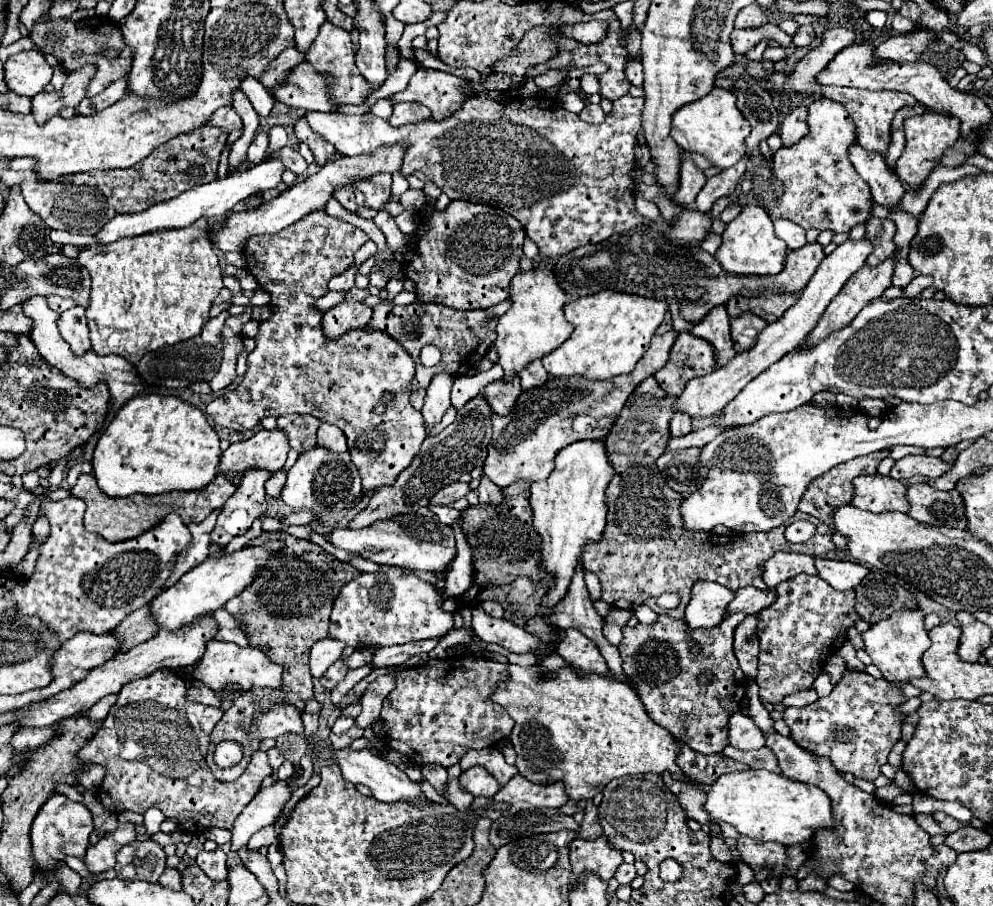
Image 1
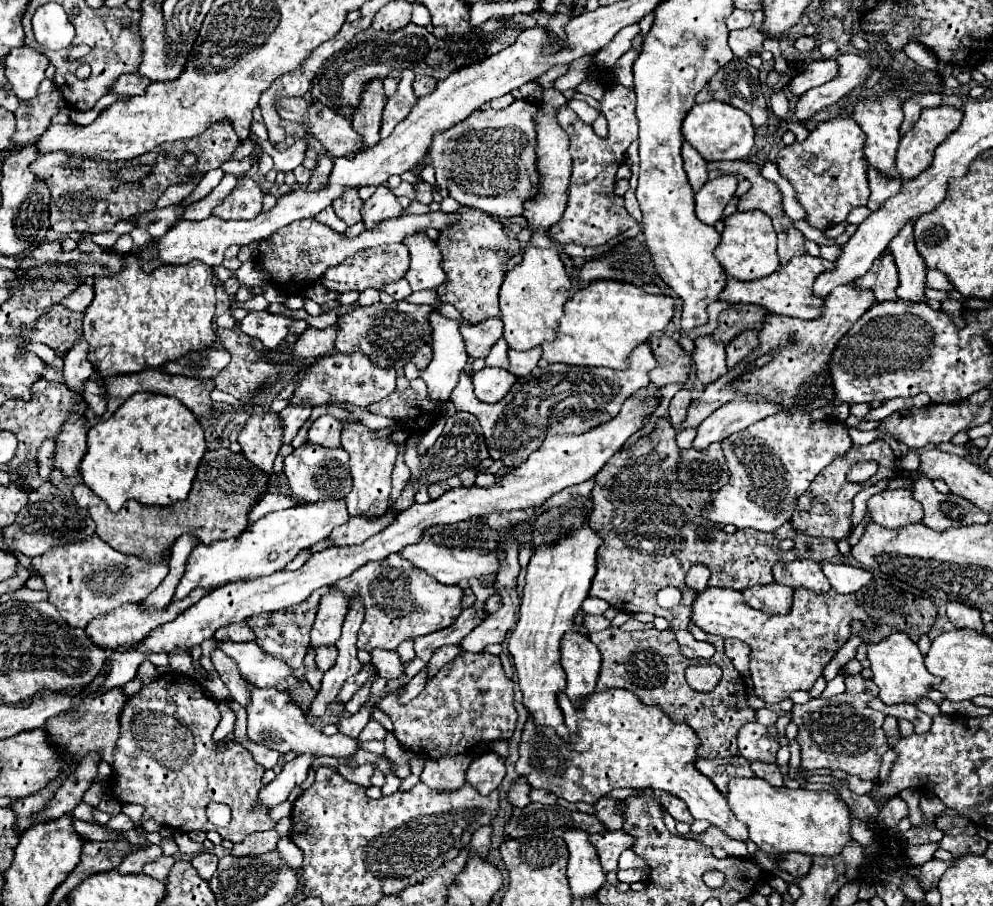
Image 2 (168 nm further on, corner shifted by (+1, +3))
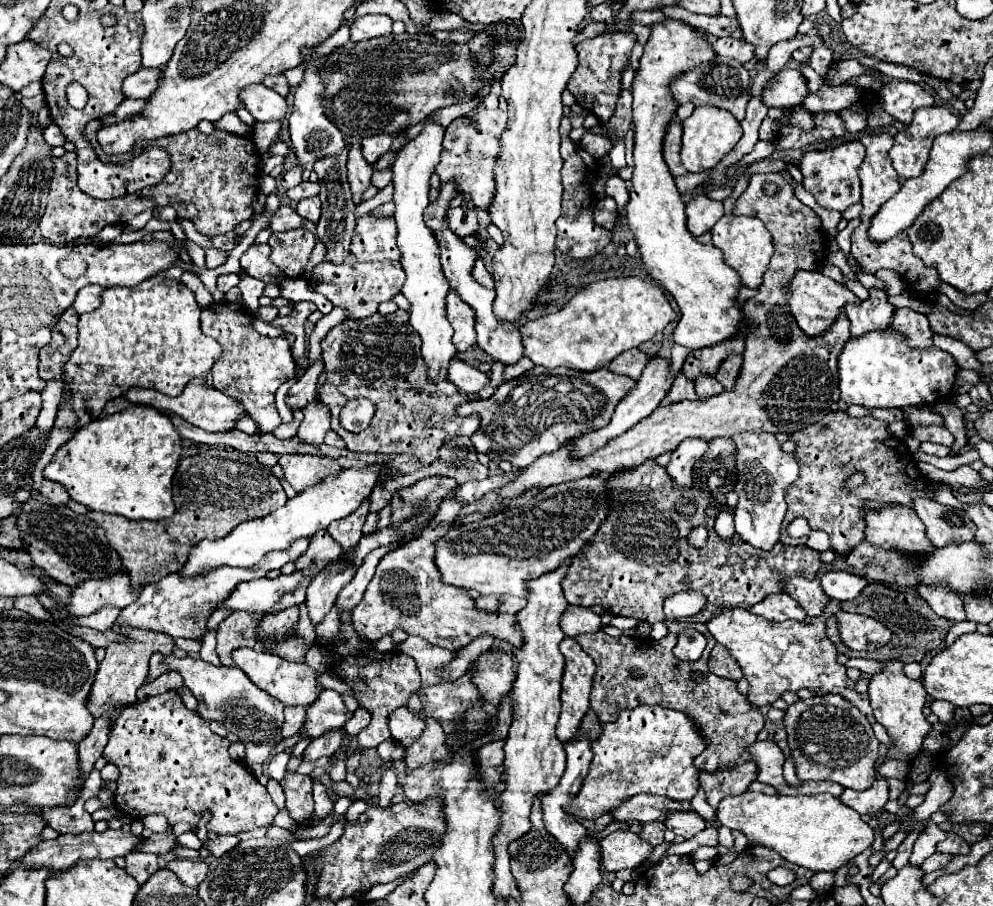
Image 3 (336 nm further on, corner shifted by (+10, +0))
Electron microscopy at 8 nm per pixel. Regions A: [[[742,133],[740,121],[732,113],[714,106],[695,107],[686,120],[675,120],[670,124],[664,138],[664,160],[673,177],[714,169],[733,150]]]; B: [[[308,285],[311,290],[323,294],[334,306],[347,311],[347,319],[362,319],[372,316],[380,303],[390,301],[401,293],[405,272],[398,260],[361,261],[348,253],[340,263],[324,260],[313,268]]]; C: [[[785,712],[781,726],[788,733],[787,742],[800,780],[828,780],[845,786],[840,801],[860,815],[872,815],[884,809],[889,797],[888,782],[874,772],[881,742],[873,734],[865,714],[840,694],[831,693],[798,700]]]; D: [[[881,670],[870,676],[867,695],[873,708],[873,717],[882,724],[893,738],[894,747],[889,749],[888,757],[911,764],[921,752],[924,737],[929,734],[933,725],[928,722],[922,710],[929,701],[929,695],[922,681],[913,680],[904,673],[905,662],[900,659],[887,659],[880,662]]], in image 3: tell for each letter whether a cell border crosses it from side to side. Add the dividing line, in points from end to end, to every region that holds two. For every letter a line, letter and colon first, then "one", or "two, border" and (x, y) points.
A: two, border (681, 121), (682, 133), (679, 156), (683, 168), (688, 173)
B: one
C: two, border (877, 777), (870, 785), (861, 790), (845, 788)
D: one

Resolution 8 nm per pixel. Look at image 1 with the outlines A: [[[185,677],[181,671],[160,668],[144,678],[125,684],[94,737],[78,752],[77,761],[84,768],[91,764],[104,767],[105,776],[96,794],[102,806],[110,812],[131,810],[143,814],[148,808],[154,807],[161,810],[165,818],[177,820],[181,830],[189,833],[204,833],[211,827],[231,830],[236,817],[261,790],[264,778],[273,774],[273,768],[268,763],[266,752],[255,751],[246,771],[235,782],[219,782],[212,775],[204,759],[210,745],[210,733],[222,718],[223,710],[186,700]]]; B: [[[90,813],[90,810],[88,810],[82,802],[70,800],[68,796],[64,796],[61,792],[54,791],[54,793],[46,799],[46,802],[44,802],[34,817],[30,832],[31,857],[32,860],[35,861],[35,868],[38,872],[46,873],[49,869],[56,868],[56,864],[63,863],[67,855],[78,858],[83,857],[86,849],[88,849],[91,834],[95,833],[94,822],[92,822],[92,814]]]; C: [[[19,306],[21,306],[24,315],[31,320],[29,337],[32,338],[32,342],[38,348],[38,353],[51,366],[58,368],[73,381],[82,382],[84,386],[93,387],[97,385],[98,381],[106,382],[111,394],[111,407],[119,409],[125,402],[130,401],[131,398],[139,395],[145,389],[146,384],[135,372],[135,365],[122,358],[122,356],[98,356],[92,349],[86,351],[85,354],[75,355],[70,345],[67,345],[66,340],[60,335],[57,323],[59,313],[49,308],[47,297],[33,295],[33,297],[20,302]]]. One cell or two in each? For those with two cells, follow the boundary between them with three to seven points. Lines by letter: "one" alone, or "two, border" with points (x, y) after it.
A: one
B: one
C: one

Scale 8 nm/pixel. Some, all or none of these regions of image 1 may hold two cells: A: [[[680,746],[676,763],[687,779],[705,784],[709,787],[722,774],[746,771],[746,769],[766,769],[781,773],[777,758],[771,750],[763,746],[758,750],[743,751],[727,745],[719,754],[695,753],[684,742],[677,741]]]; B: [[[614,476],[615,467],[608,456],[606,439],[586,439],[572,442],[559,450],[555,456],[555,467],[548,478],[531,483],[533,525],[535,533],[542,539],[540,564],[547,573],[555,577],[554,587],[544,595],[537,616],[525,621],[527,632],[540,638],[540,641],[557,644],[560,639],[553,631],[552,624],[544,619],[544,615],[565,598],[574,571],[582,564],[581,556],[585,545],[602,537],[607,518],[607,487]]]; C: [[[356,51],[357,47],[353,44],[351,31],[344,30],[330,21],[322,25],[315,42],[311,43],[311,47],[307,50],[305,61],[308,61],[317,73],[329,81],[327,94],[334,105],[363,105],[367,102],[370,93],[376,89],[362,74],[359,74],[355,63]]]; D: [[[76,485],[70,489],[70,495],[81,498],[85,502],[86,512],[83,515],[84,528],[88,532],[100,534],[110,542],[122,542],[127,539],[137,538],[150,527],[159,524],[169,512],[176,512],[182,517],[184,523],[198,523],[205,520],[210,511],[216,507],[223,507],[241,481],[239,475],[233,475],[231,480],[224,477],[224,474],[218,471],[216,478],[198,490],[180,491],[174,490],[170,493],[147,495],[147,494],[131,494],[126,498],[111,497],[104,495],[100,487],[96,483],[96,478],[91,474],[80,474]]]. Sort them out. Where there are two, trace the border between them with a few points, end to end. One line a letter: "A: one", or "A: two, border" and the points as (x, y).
A: two, border (721, 752), (723, 755), (743, 762), (749, 768)
B: one
C: one
D: one

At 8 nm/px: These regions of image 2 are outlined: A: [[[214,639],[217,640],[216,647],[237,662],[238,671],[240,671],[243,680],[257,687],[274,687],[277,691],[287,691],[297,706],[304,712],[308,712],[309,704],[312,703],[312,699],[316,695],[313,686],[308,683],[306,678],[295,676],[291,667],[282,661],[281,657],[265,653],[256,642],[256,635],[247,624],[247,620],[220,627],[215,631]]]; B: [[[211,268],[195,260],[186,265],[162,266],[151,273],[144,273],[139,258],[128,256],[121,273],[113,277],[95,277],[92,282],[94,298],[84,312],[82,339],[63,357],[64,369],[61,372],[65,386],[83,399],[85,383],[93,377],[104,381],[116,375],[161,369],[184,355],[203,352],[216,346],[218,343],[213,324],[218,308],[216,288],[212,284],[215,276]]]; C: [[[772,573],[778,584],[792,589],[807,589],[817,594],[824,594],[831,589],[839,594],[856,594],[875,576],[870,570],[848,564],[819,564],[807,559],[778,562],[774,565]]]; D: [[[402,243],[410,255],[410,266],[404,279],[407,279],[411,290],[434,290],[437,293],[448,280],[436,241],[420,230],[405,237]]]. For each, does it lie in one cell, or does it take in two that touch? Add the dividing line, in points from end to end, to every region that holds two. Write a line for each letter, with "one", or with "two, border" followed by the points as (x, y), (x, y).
A: two, border (255, 641), (236, 642), (217, 642)
B: two, border (82, 338), (86, 340), (87, 360), (91, 364), (96, 376)
C: two, border (822, 564), (822, 573), (832, 588)
D: one

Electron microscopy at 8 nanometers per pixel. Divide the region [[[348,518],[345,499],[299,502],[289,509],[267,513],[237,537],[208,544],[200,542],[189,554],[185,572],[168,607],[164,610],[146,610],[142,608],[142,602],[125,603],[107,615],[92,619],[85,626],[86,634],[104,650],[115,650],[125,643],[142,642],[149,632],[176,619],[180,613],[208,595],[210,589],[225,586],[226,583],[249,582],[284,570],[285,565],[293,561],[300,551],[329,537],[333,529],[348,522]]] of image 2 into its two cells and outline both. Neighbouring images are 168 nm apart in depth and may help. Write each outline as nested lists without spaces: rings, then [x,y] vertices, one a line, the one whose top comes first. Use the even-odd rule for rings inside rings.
[[[345,499],[299,502],[289,509],[267,513],[237,537],[215,540],[208,544],[200,542],[189,554],[185,572],[172,600],[188,598],[193,590],[219,588],[226,583],[249,582],[282,571],[300,551],[329,537],[333,529],[348,522],[348,518]]]
[[[198,589],[193,590],[192,594],[189,594],[188,598],[183,598],[180,601],[172,600],[169,602],[169,606],[164,610],[146,610],[142,608],[142,602],[137,604],[125,603],[121,607],[117,607],[114,611],[110,611],[107,615],[96,617],[92,619],[87,626],[85,626],[86,634],[94,641],[98,647],[102,647],[104,650],[115,650],[120,645],[125,643],[138,643],[142,642],[149,632],[157,629],[157,627],[170,623],[173,619],[176,619],[183,611],[186,611],[188,607],[192,607],[195,603],[199,602],[202,597],[208,595],[210,589]]]

